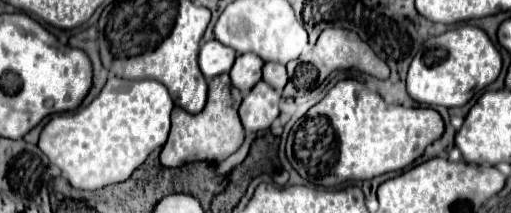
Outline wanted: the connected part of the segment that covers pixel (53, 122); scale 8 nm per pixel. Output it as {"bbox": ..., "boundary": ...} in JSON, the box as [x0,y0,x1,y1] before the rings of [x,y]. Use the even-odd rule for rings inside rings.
{"bbox":[38,77,174,189],"boundary":[[[110,77],[100,95],[88,107],[80,106],[73,111],[52,115],[52,119],[44,125],[40,133],[38,145],[42,153],[62,171],[62,177],[66,177],[74,189],[102,189],[106,185],[126,181],[156,147],[162,147],[166,143],[172,107],[174,103],[168,95],[168,89],[160,81],[126,81]]]}

